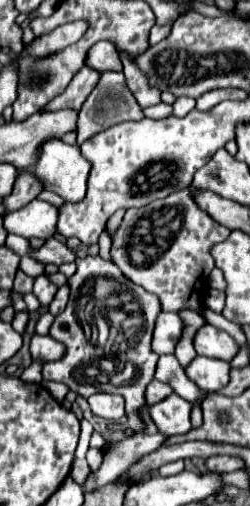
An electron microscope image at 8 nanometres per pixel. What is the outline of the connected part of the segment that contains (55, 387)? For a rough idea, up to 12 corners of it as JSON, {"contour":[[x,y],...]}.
{"contour":[[44,380],[42,385],[59,403],[69,388],[60,382]]}

